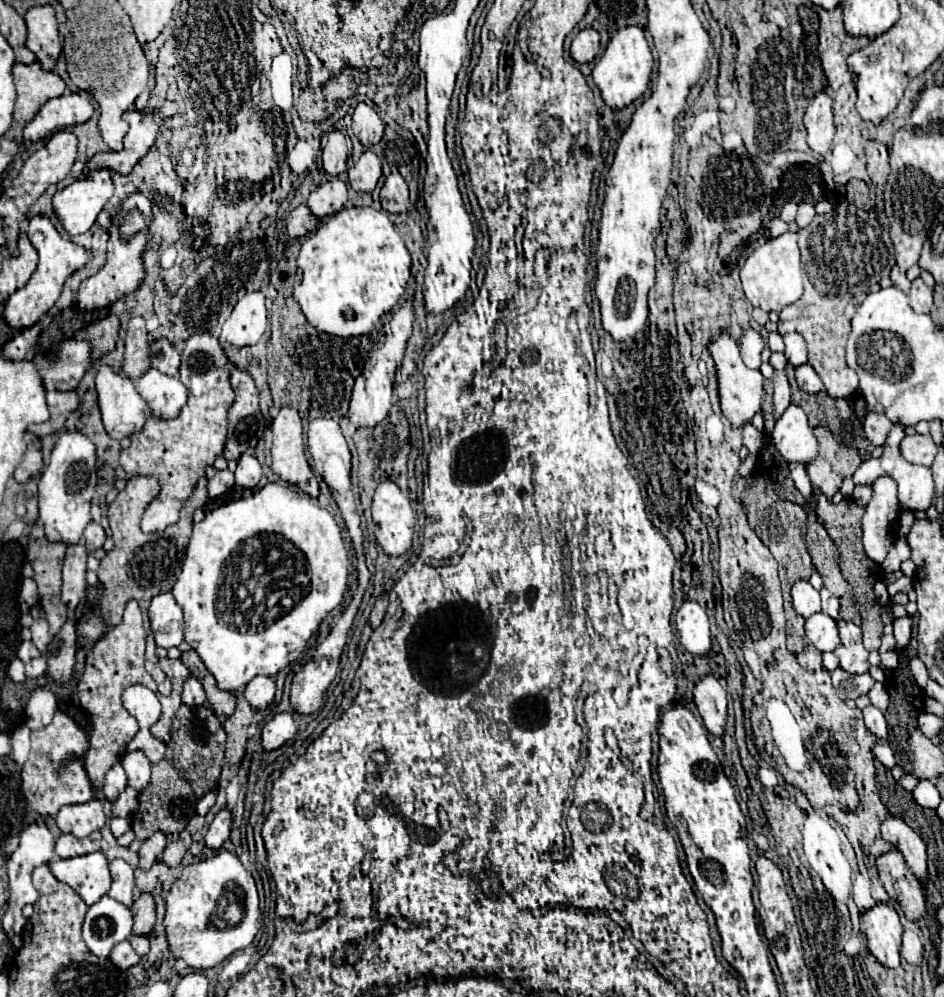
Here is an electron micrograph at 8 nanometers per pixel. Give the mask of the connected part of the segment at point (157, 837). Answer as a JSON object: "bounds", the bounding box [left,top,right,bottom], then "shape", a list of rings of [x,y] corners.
{"bounds":[139,832,167,870],"shape":[[[155,832],[151,838],[143,840],[143,846],[139,850],[139,866],[141,866],[141,870],[149,870],[153,866],[153,862],[159,862],[165,846],[167,846],[167,838],[161,832]]]}

